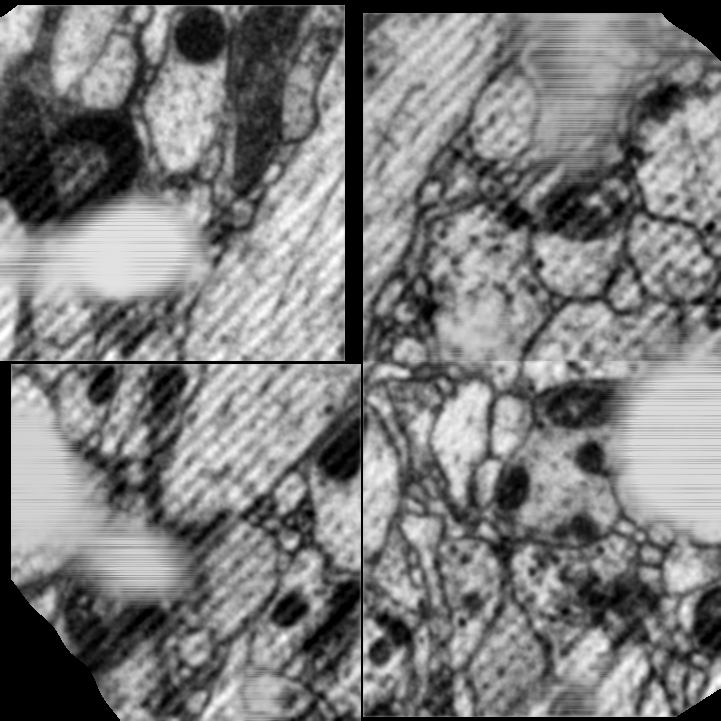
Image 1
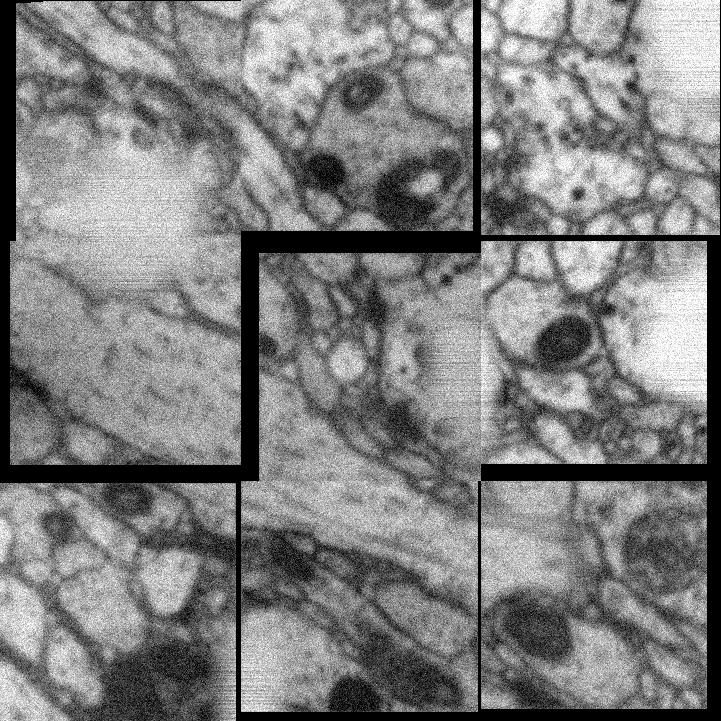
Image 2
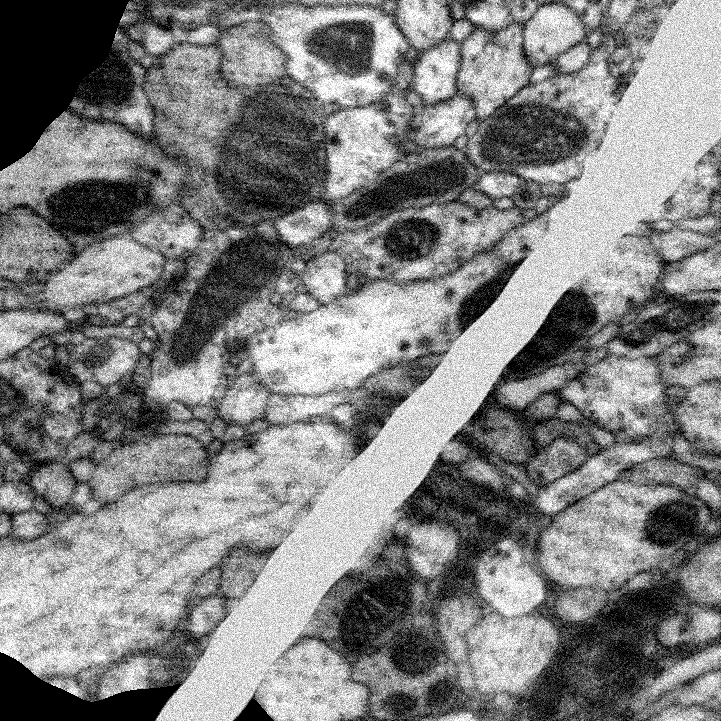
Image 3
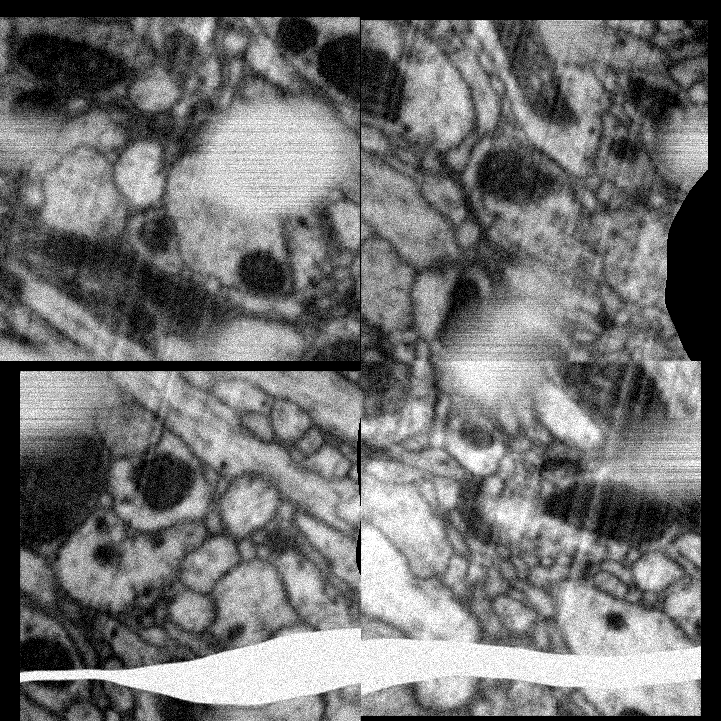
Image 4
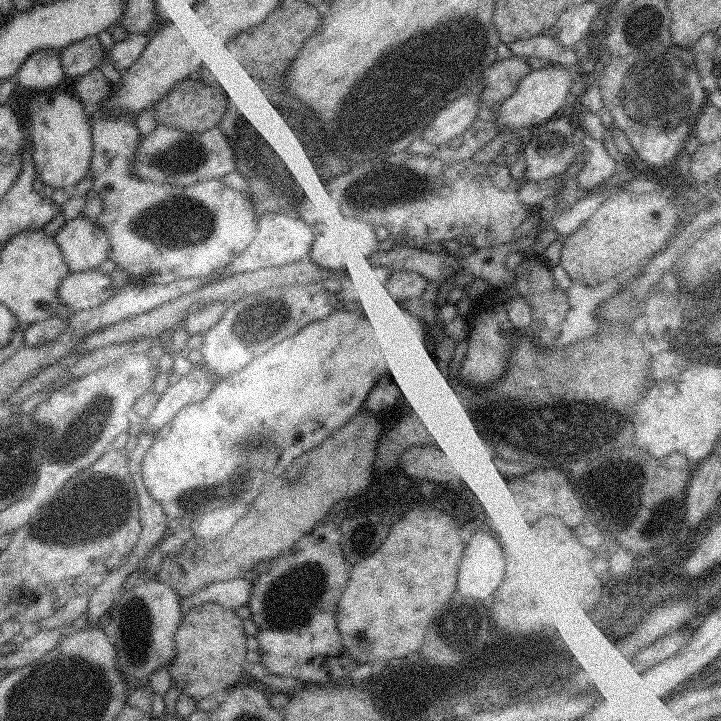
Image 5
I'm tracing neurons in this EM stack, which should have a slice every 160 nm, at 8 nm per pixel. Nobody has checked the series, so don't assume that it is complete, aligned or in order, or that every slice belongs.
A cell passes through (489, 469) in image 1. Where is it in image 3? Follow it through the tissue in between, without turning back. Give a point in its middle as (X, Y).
(300, 227)

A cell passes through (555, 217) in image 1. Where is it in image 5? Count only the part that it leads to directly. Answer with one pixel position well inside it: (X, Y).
(29, 268)

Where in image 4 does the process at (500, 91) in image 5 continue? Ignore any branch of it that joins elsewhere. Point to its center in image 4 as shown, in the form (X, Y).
(536, 433)

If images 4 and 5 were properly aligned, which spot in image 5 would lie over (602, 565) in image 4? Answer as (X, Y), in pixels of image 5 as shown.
(417, 252)

